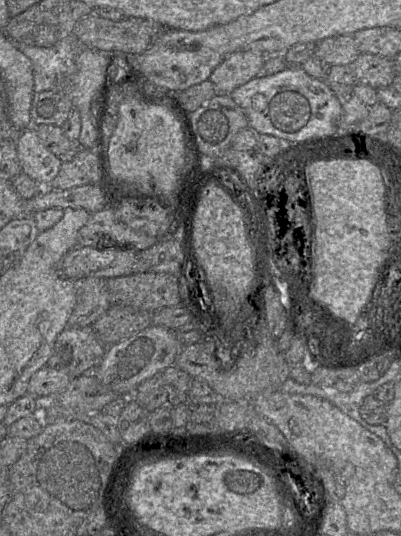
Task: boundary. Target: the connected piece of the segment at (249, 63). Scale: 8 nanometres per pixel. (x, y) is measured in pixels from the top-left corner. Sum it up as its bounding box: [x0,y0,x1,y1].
[209,51,266,95]

